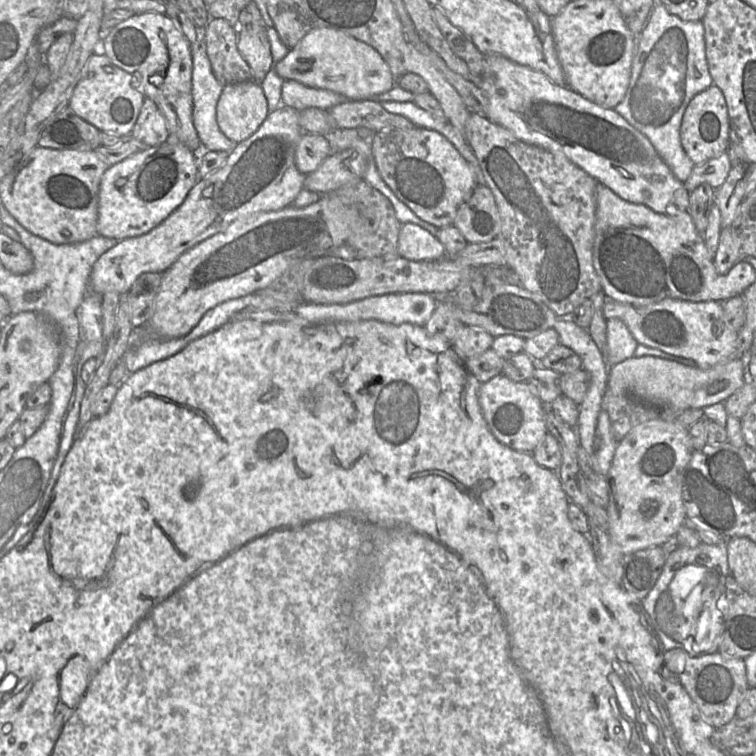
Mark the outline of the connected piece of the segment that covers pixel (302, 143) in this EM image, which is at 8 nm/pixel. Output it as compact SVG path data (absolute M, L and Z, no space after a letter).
M303 132L295 151L296 167L307 175L315 171L330 154L327 136Z

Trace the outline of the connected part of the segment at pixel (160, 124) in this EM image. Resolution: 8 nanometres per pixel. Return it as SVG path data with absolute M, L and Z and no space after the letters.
M145 97L131 137L148 147L158 146L170 139L165 117L153 100Z

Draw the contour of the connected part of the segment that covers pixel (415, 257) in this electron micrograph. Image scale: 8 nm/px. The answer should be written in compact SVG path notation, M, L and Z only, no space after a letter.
M402 224L398 239L398 255L413 261L439 260L446 256L439 239L421 226Z

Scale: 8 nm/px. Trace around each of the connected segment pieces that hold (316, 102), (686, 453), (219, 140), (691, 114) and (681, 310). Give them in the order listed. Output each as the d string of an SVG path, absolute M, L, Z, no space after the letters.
M285 80L281 92L282 104L298 111L307 108L330 110L336 105L349 101L341 94L327 89L308 87L295 80Z
M654 419L633 427L618 442L606 475L609 483L608 535L621 553L661 546L684 525L683 481L694 449L688 429L673 419Z
M200 30L197 40L191 44L192 70L192 98L193 124L197 131L203 150L231 152L236 144L228 139L220 130L216 120L216 107L223 90L223 85L213 74L211 63L206 53L206 43L203 32Z
M711 85L697 94L688 104L680 126L681 145L695 166L727 152L730 122L725 98L721 90Z
M606 298L603 313L606 319L622 320L639 344L692 359L699 368L708 369L737 358L738 332L726 321L722 302L667 298L655 304L636 307Z

